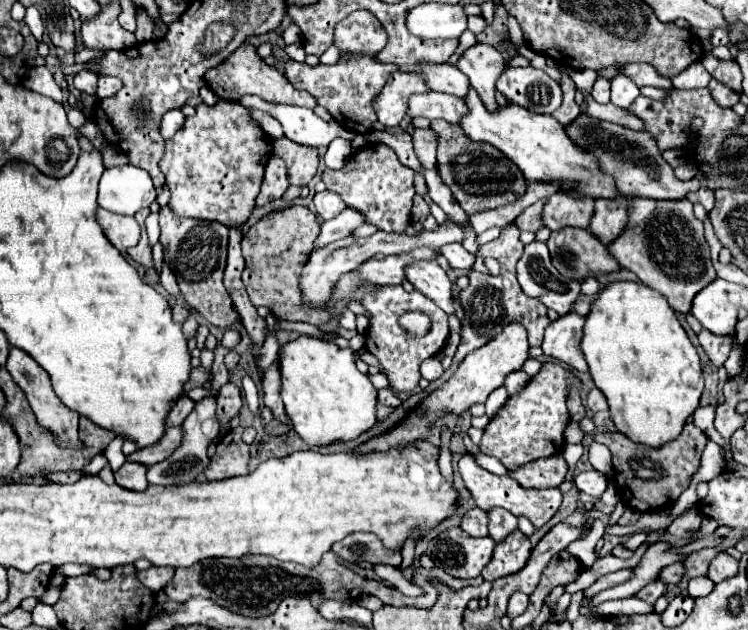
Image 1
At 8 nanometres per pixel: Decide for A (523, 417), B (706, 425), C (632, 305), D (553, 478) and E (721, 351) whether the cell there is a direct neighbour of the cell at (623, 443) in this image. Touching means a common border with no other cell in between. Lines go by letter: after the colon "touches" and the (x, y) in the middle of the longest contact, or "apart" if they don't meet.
A: apart
B: touches (700, 428)
C: touches (648, 444)
D: apart
E: apart

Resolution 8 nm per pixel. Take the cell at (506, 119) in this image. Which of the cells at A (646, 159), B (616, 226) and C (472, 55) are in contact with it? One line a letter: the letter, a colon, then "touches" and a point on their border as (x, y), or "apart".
A: touches (593, 156)
B: touches (605, 197)
C: touches (483, 101)

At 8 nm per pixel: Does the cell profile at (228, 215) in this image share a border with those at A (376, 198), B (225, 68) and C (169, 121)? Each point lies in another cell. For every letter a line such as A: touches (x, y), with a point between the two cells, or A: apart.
A: apart
B: touches (229, 100)
C: touches (176, 130)

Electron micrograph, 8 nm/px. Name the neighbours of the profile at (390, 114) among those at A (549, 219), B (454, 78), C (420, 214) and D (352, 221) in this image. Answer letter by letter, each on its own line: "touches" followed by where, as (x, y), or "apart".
A: apart
B: touches (423, 80)
C: apart
D: apart

